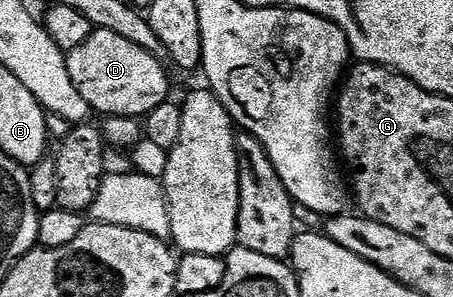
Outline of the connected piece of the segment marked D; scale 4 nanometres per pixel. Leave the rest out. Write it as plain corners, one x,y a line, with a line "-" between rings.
96,29
67,58
70,79
78,87
78,95
86,99
89,110
97,109
108,117
143,119
158,103
169,100
168,73
160,66
161,58
130,43
130,39
122,39
122,35
114,35
114,31

